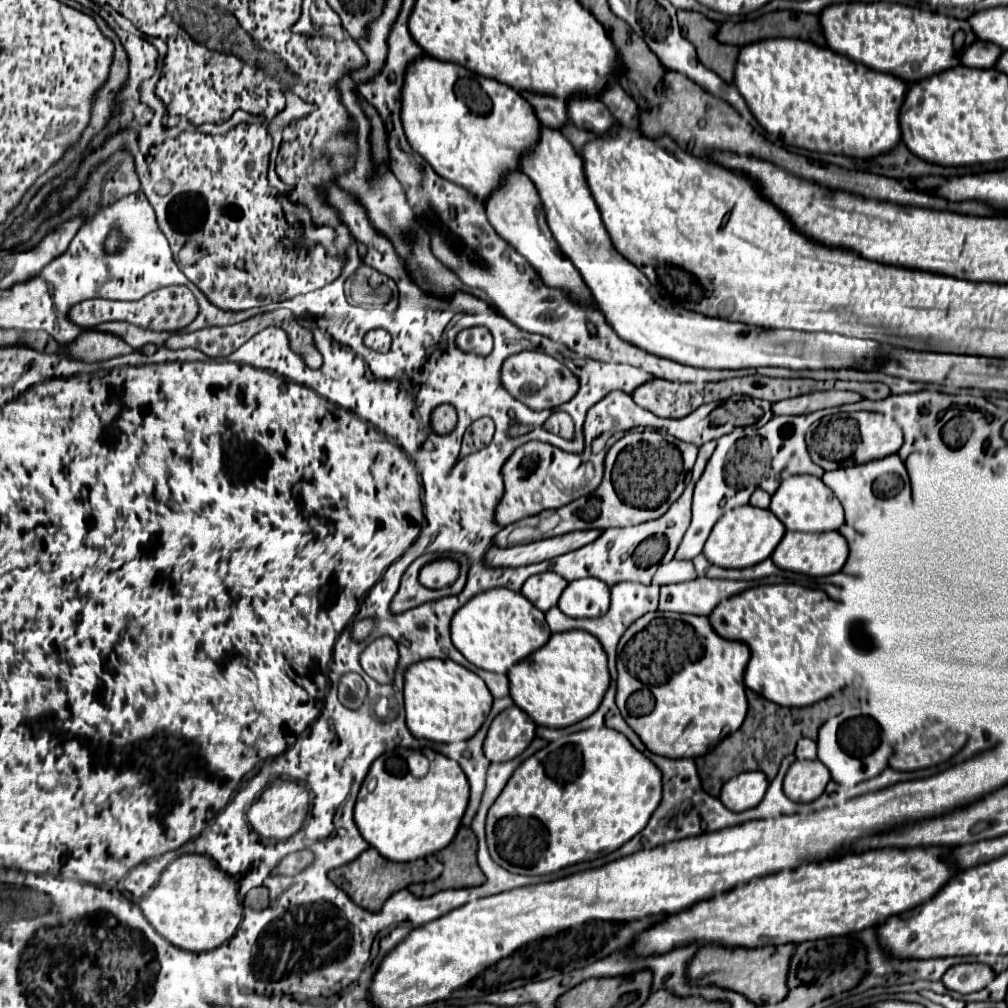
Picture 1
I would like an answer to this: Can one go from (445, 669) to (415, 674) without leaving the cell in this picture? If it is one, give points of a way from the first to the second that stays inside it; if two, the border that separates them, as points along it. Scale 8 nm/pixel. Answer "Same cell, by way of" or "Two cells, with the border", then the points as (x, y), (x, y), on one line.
Same cell, by way of (432, 677), (416, 673)

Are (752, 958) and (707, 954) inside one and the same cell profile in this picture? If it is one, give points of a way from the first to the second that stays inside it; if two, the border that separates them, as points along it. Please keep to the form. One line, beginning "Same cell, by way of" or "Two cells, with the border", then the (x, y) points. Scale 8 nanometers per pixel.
Same cell, by way of (730, 965)

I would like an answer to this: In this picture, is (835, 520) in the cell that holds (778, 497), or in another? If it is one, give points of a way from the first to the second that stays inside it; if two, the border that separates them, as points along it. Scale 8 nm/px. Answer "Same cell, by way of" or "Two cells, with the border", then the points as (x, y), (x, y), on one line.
Same cell, by way of (831, 521)

